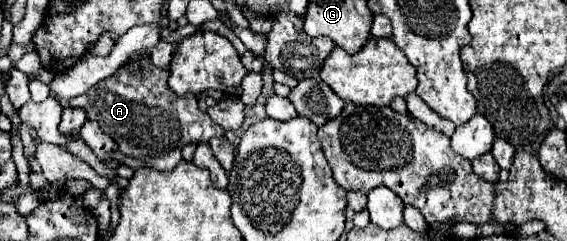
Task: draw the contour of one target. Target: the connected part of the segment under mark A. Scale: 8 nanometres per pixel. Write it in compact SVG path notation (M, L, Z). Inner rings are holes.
M144 56L120 66L112 76L92 86L86 94L70 98L68 104L72 108L84 108L88 120L98 122L100 128L118 142L120 152L132 158L160 156L170 150L180 150L188 142L198 144L200 140L224 136L224 130L198 108L194 96L180 98L168 88L168 76L168 70L154 66L150 58Z

